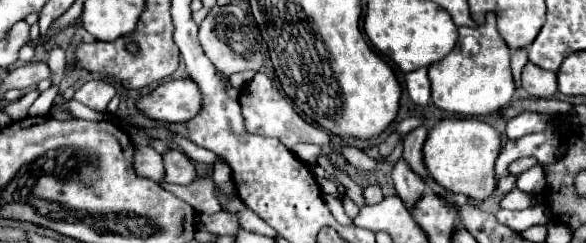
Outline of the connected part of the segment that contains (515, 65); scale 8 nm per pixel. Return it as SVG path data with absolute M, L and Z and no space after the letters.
M517 49L511 53L511 73L513 73L513 79L515 79L515 85L521 87L521 69L523 65L527 63L527 51L525 49Z

